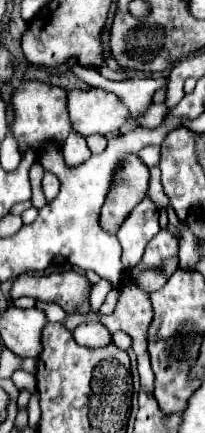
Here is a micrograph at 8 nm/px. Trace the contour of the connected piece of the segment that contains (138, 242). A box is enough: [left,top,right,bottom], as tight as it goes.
[118,197,160,269]

